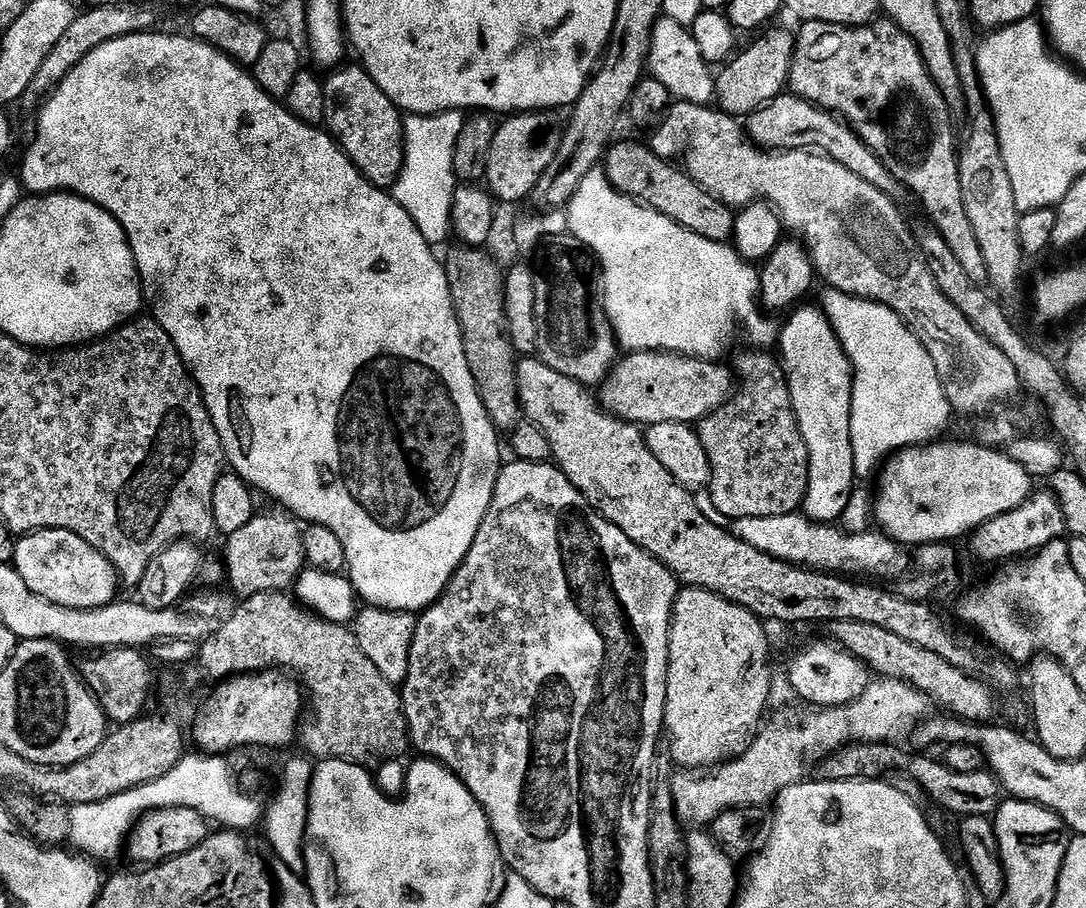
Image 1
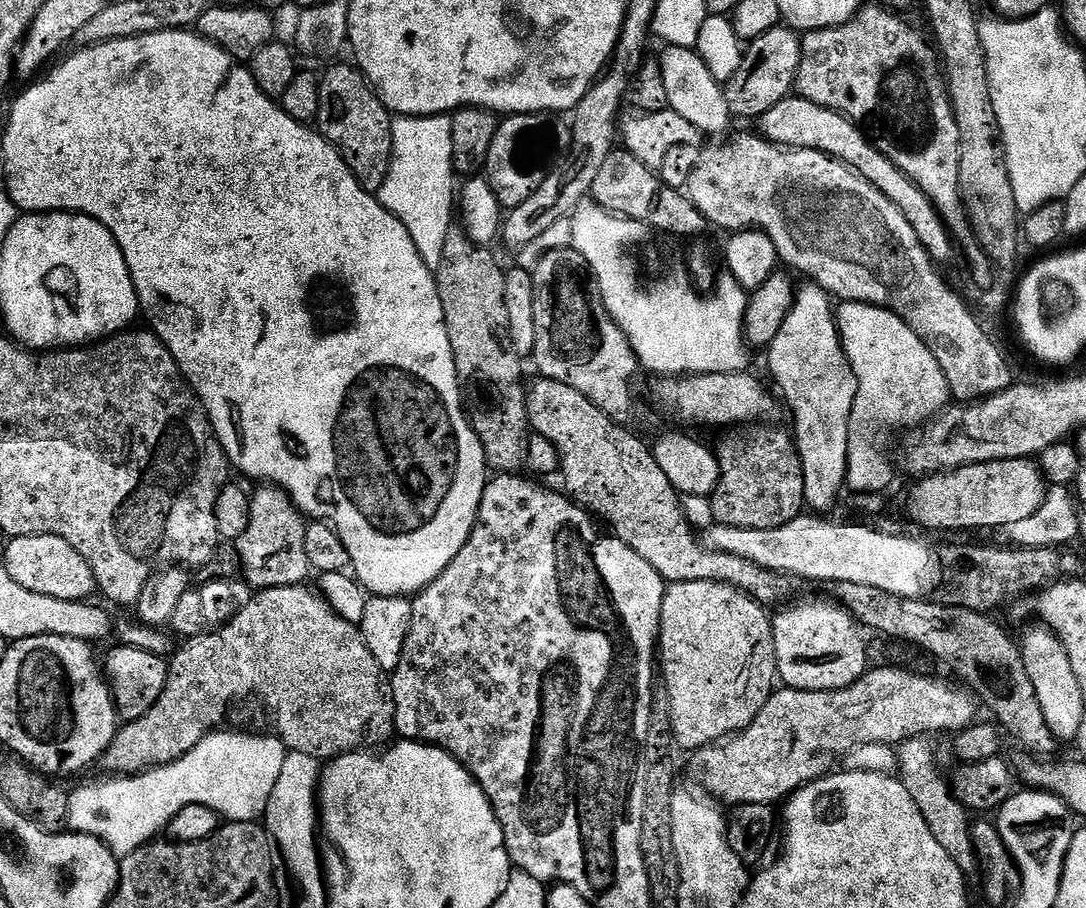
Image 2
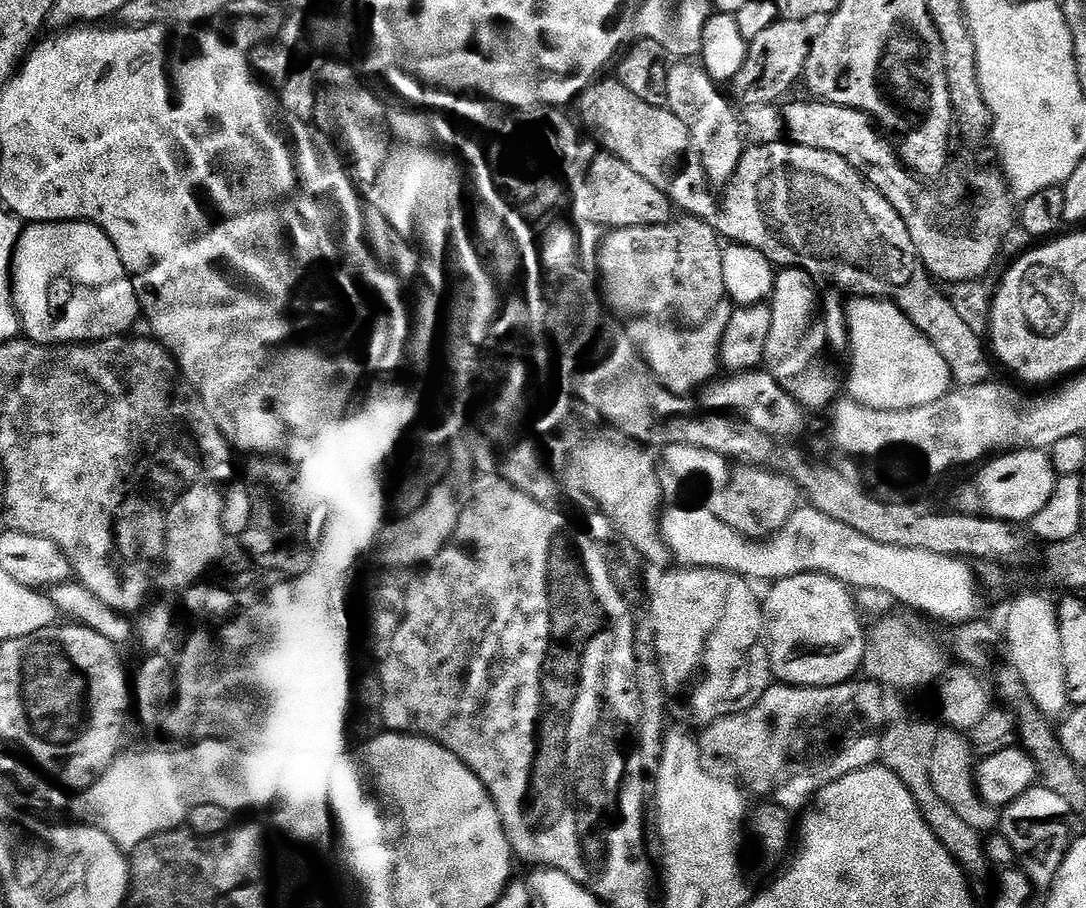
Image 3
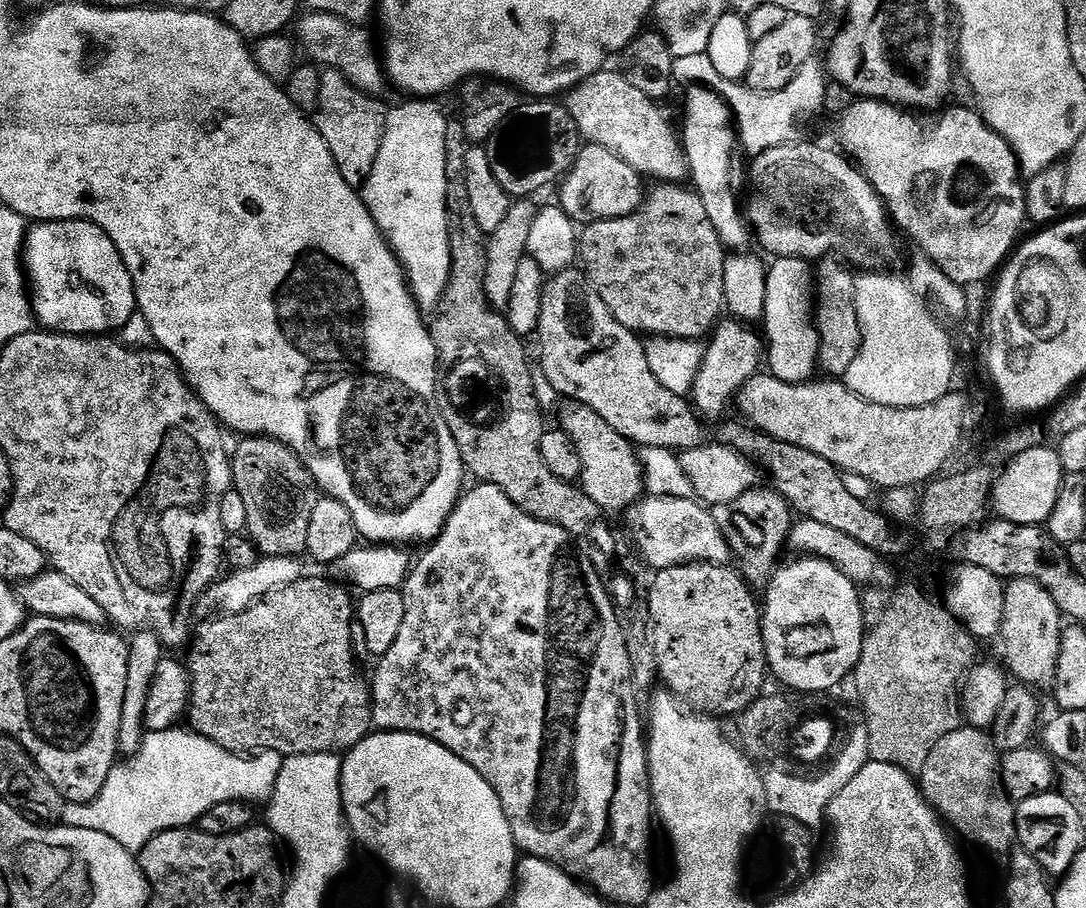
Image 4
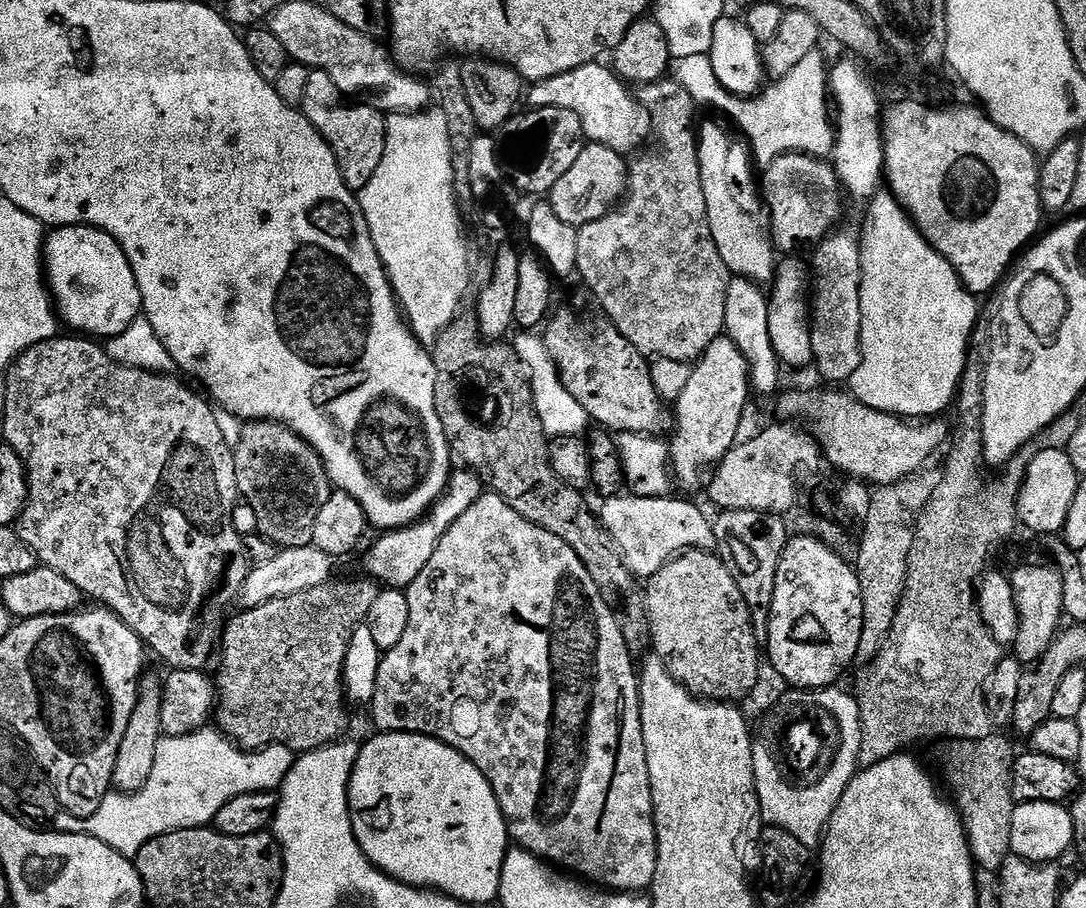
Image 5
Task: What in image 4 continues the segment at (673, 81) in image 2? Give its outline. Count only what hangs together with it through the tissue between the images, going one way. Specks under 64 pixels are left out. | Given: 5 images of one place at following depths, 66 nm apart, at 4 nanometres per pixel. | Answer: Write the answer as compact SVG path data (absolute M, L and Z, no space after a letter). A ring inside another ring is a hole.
M692 86L687 89L688 97L684 100L684 130L682 126L683 155L686 157L686 168L692 172L691 183L700 193L702 206L706 206L706 218L714 222L718 238L728 250L744 250L754 240L742 204L736 201L736 192L732 189L732 155L738 152L738 133L734 127L732 109L726 100L703 86Z

